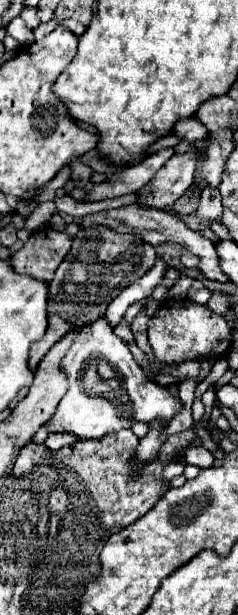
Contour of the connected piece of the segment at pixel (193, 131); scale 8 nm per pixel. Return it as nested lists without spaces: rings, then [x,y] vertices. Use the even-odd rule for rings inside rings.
[[[194,116],[192,118],[186,118],[186,120],[180,120],[176,126],[174,126],[174,136],[186,140],[188,144],[196,142],[196,140],[202,140],[206,136],[206,128],[204,124],[200,124]]]

